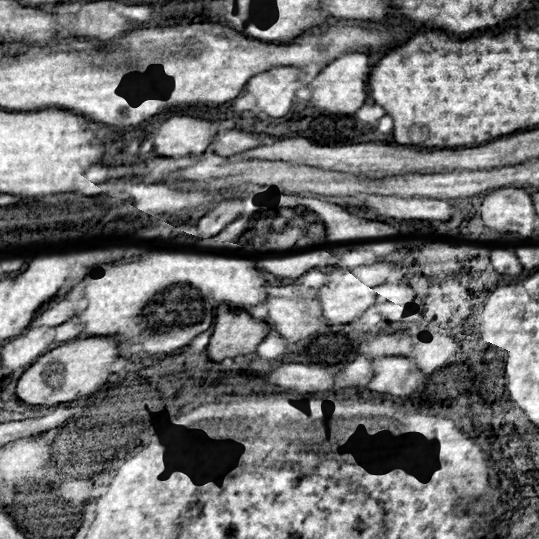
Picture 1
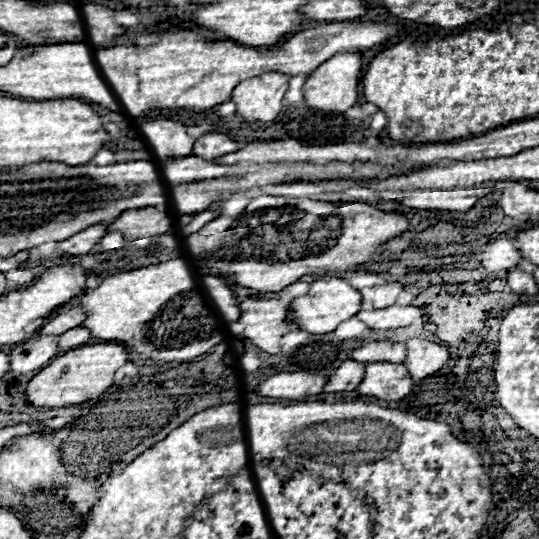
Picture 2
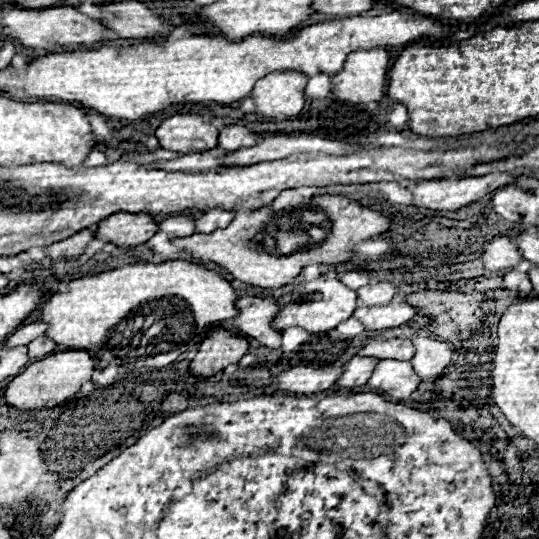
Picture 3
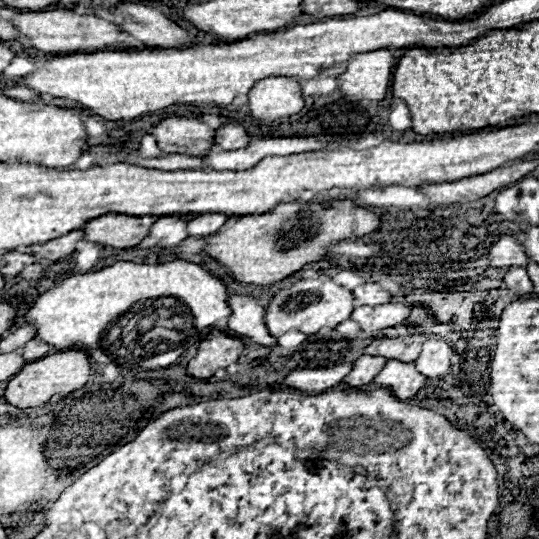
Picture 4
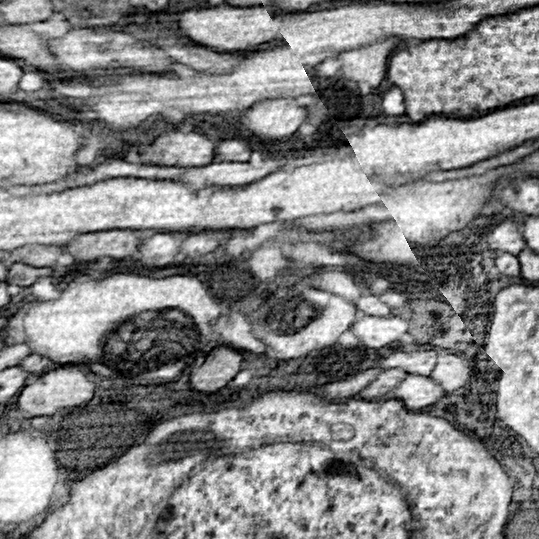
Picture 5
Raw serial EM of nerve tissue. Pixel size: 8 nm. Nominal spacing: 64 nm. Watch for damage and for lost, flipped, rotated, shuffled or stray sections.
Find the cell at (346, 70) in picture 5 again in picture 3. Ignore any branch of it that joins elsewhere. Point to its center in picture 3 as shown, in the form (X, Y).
(364, 78)

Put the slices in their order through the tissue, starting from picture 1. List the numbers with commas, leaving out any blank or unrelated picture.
1, 2, 3, 4, 5

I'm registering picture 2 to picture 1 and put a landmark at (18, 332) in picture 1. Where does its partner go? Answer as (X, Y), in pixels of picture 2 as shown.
(30, 336)

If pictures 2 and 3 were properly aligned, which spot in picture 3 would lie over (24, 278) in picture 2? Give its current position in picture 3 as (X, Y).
(0, 284)

